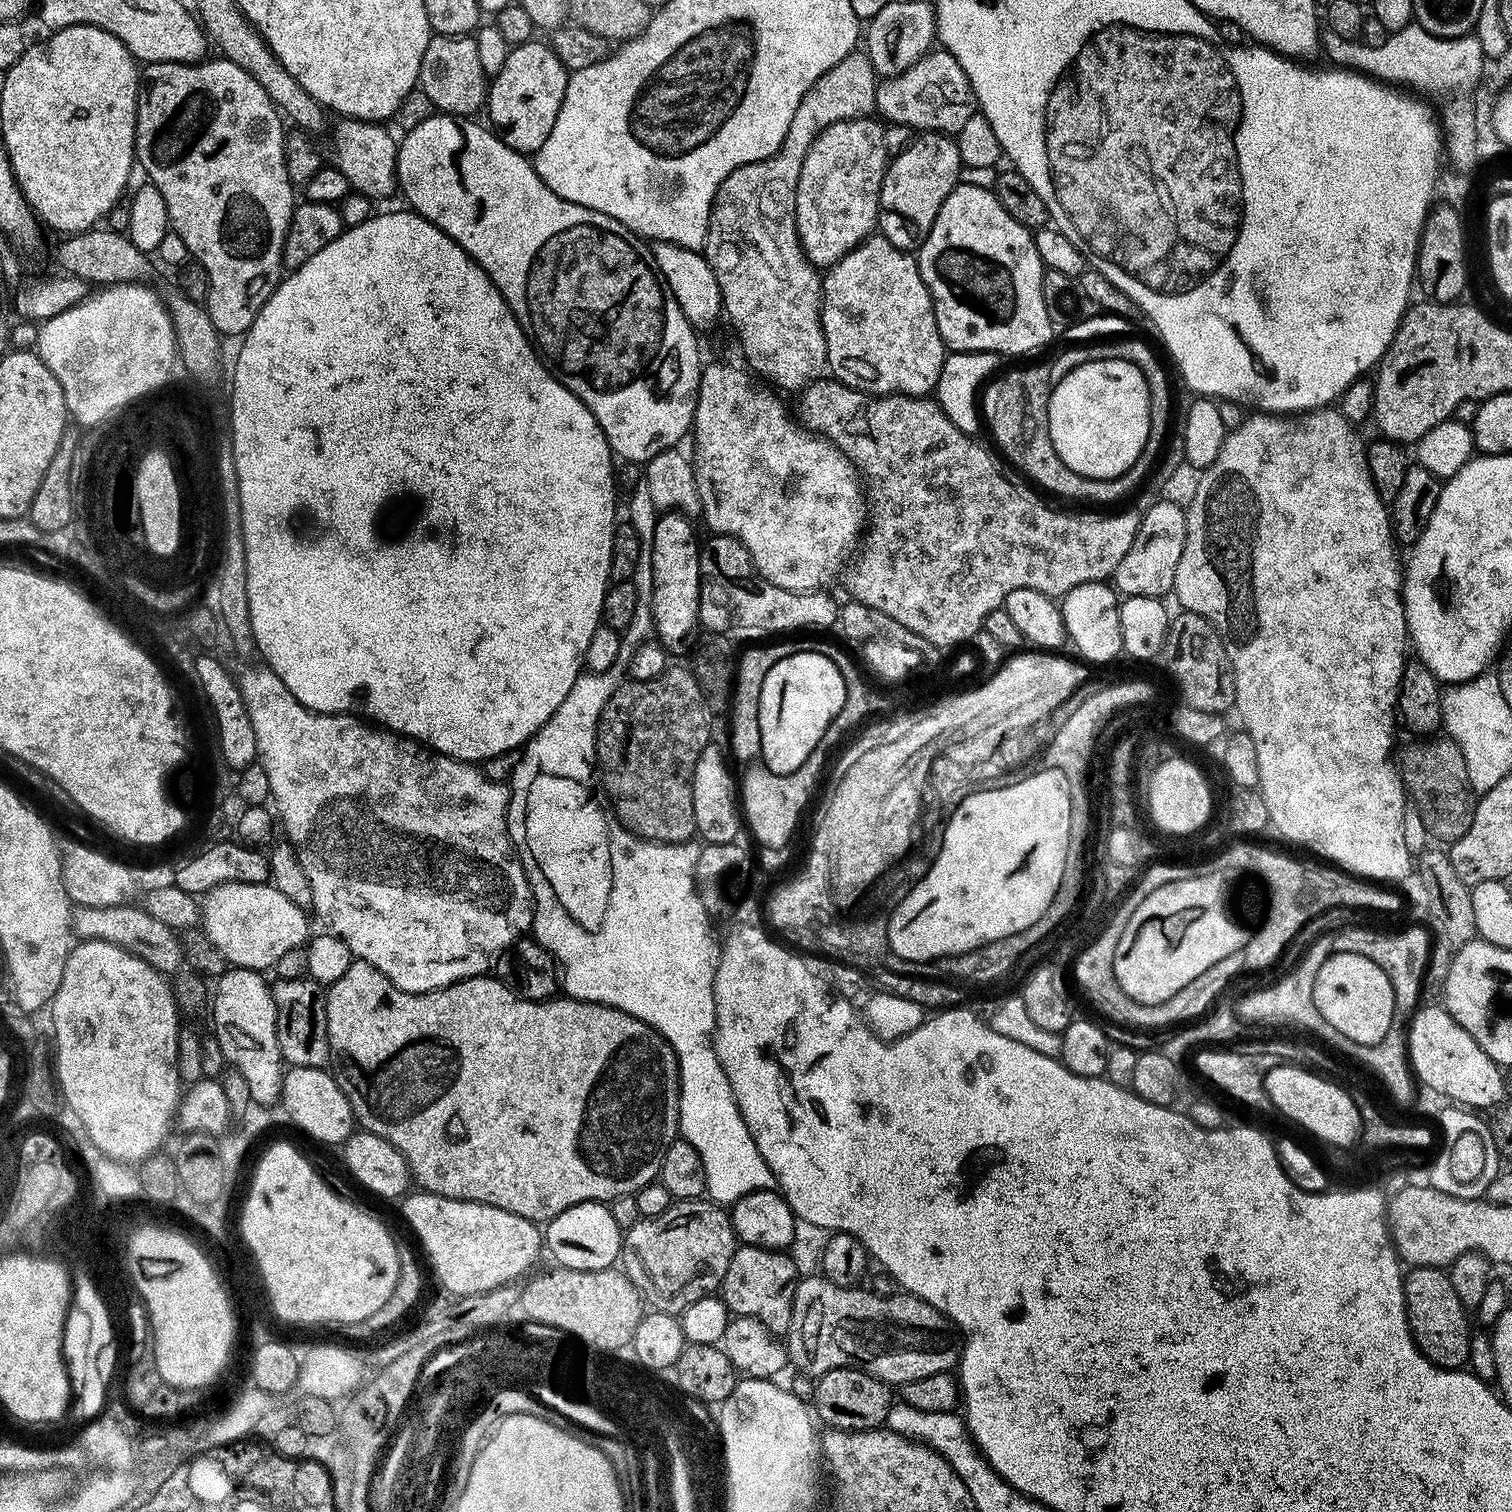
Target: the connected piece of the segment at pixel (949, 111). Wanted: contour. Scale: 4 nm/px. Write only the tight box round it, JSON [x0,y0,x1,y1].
[875,50,974,134]

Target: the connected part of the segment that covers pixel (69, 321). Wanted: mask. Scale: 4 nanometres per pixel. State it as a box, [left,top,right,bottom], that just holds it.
[34,282,173,422]

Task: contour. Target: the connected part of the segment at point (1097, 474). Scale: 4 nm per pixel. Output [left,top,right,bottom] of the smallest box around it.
[1048,360,1152,480]

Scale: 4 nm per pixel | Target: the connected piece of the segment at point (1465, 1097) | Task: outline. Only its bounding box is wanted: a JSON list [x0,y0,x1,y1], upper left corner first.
[1408,1006,1506,1110]

